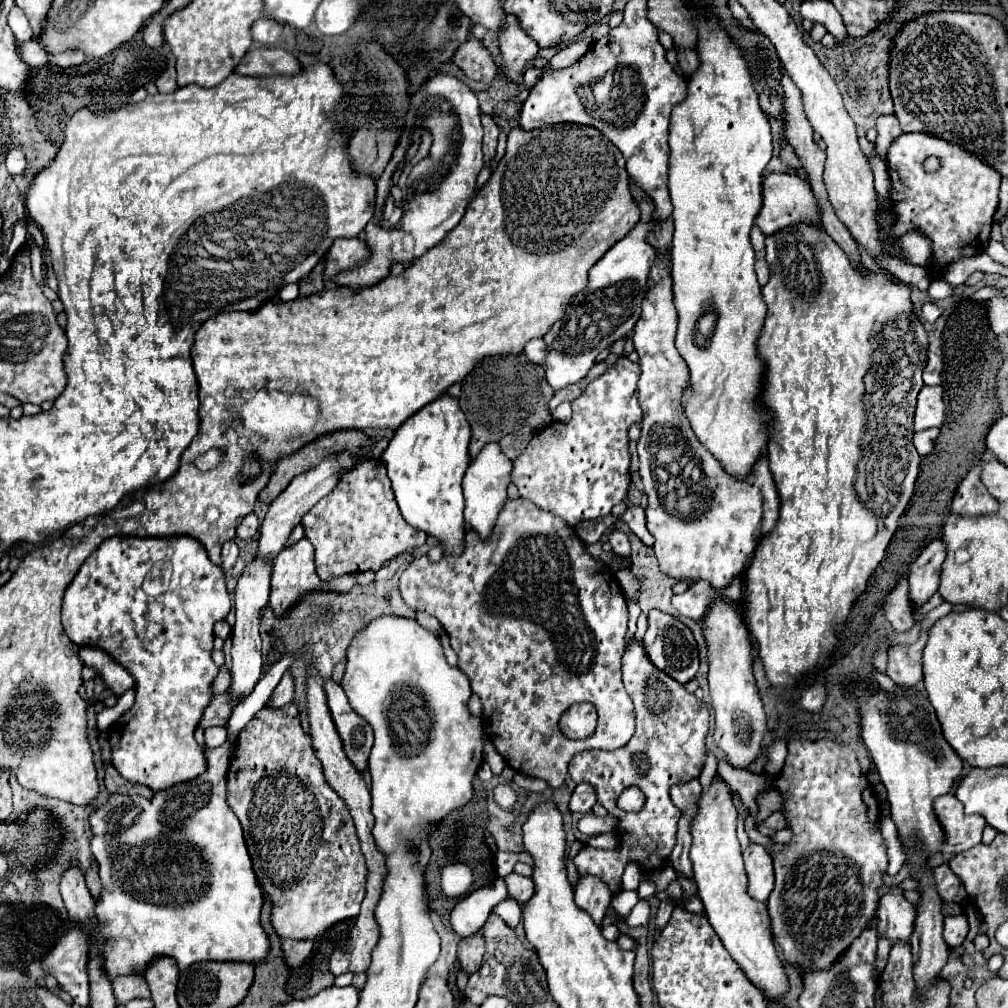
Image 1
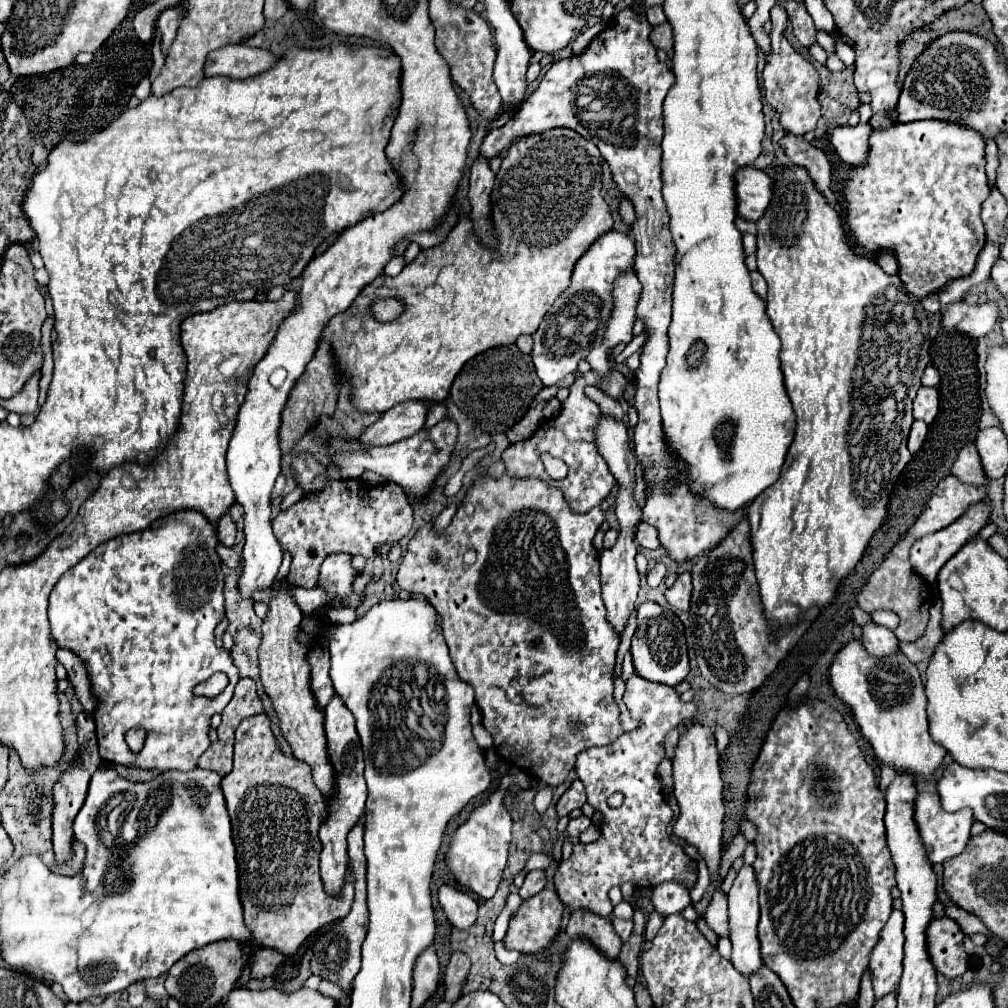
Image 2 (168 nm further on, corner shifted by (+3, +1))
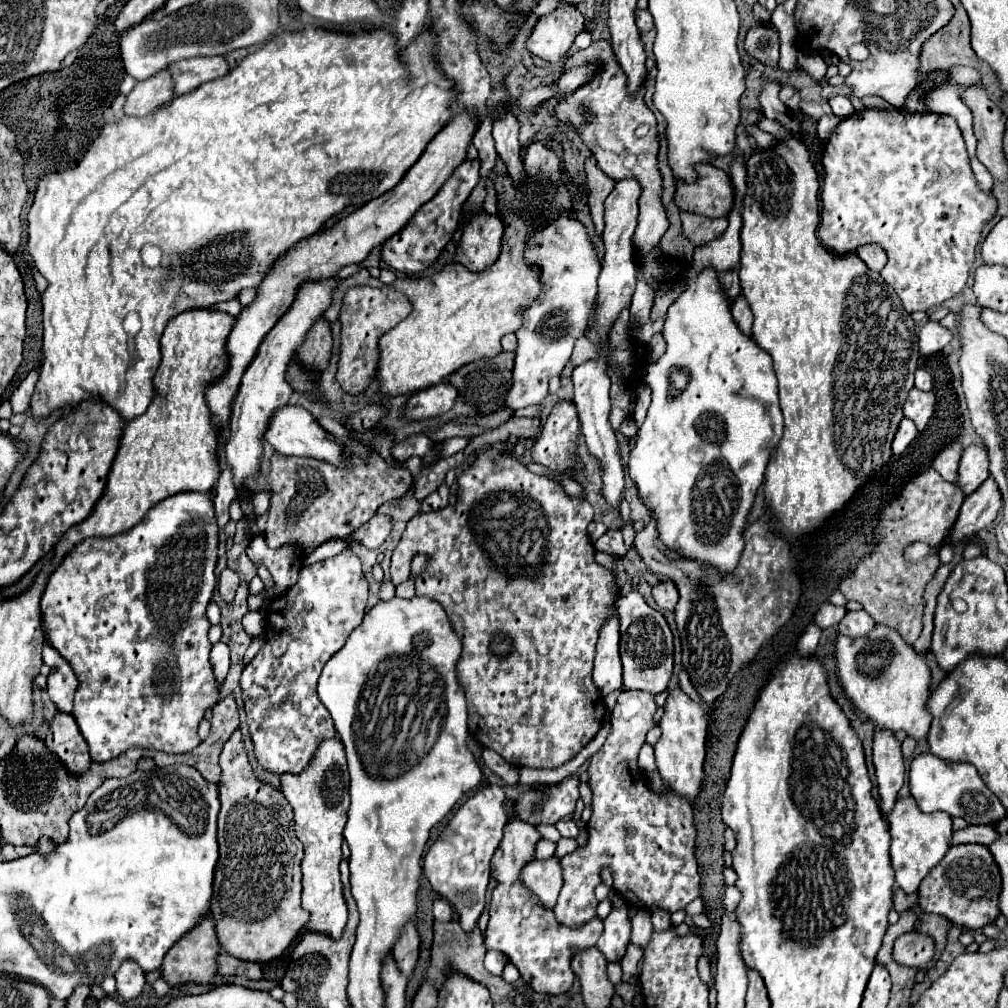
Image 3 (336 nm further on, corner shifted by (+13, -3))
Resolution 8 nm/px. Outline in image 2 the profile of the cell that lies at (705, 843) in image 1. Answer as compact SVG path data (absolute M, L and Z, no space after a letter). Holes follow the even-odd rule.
M694 723L688 727L688 733L680 737L676 755L674 755L674 797L680 807L680 817L674 823L674 835L690 843L692 847L698 849L700 857L704 859L708 873L710 873L710 883L714 885L712 899L708 903L708 909L704 913L708 927L718 935L718 937L728 937L728 899L726 893L722 891L722 877L720 877L720 865L722 865L722 829L724 829L724 815L726 815L726 801L722 795L724 783L722 783L722 773L720 773L720 757L716 751L716 741L714 733L710 727L704 727L700 723Z

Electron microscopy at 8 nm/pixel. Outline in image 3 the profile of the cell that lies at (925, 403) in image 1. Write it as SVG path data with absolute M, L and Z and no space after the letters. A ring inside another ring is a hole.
M912 387L908 393L908 399L904 403L904 417L912 419L918 427L918 431L924 431L930 417L934 415L934 405L936 405L936 395L933 391L920 391L920 389Z

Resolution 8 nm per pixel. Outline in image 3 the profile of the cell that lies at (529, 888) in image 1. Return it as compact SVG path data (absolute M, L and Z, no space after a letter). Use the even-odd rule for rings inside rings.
M554 855L544 861L532 861L522 869L524 885L540 897L540 901L550 909L556 905L558 893L564 885L562 881L562 865Z

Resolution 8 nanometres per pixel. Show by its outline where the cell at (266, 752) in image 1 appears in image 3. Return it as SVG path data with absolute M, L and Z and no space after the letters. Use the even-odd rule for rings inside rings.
M234 731L226 741L220 753L220 767L220 857L218 869L214 869L210 917L216 923L222 951L240 961L266 963L290 947L310 917L300 905L302 843L294 833L294 815L280 789L272 789L254 777L240 731Z

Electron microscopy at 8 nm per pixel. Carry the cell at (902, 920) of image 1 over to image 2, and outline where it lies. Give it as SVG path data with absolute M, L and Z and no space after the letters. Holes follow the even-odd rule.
M892 909L878 943L870 953L870 969L874 975L876 997L894 991L902 975L902 947L904 947L904 913Z

